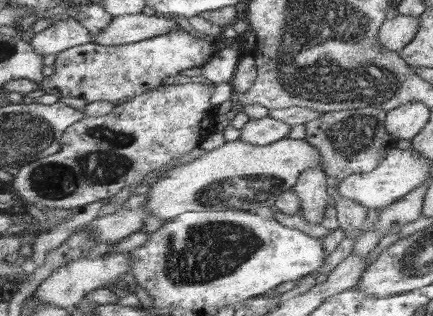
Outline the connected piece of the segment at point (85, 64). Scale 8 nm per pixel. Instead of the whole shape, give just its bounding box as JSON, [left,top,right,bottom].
[40,31,210,105]

